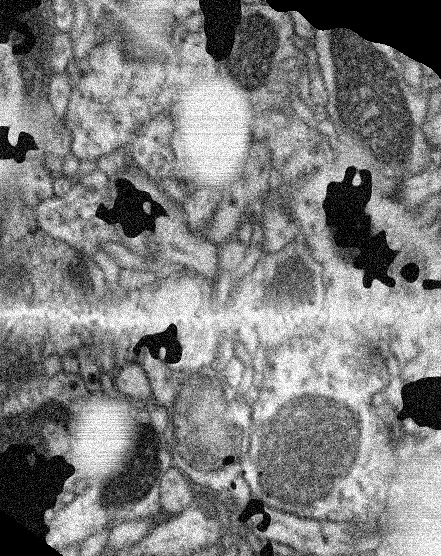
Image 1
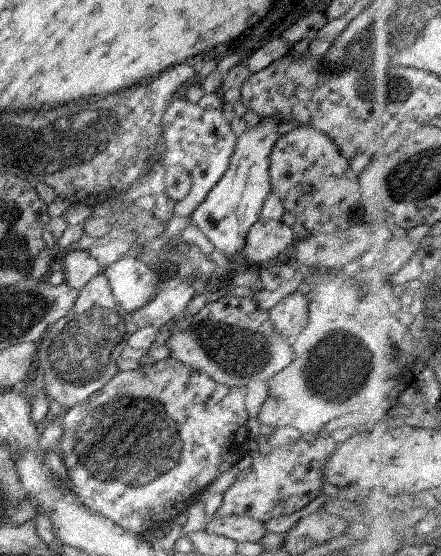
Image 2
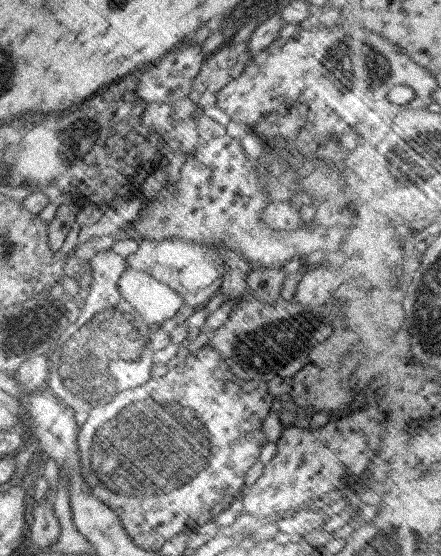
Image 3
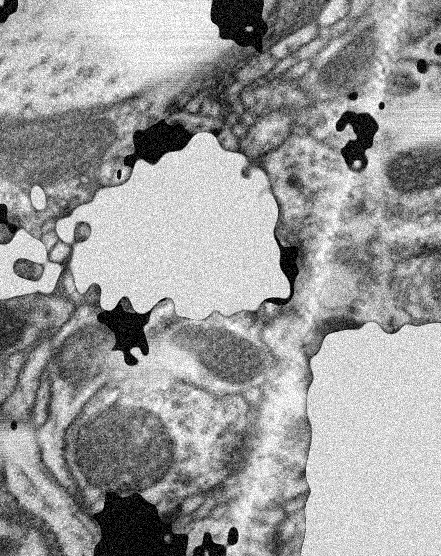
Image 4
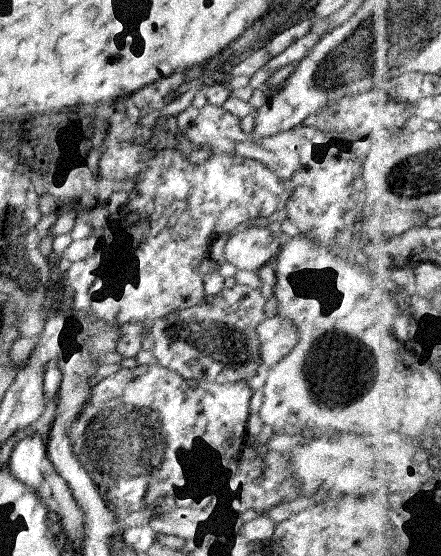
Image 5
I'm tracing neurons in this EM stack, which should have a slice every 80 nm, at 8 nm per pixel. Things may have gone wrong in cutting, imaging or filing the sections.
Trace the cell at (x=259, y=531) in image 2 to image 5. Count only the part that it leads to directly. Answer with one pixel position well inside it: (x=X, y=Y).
(x=186, y=524)

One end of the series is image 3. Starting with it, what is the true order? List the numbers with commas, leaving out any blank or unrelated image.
3, 1, 2, 4, 5

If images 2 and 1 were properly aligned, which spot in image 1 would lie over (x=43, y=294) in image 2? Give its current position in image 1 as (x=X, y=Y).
(x=138, y=431)

